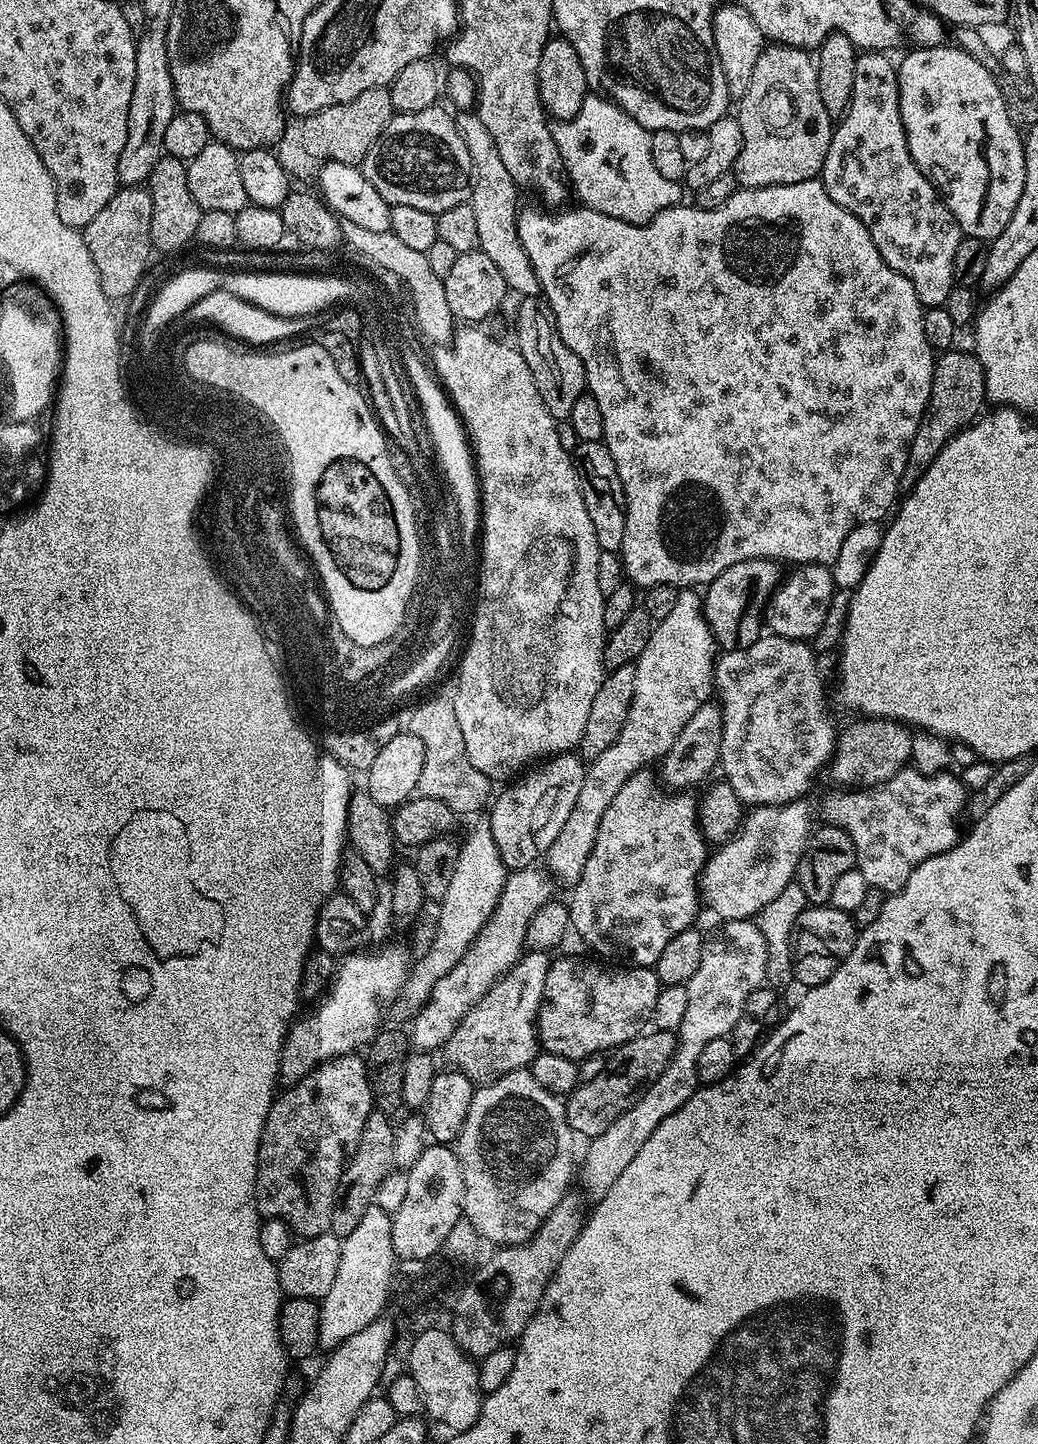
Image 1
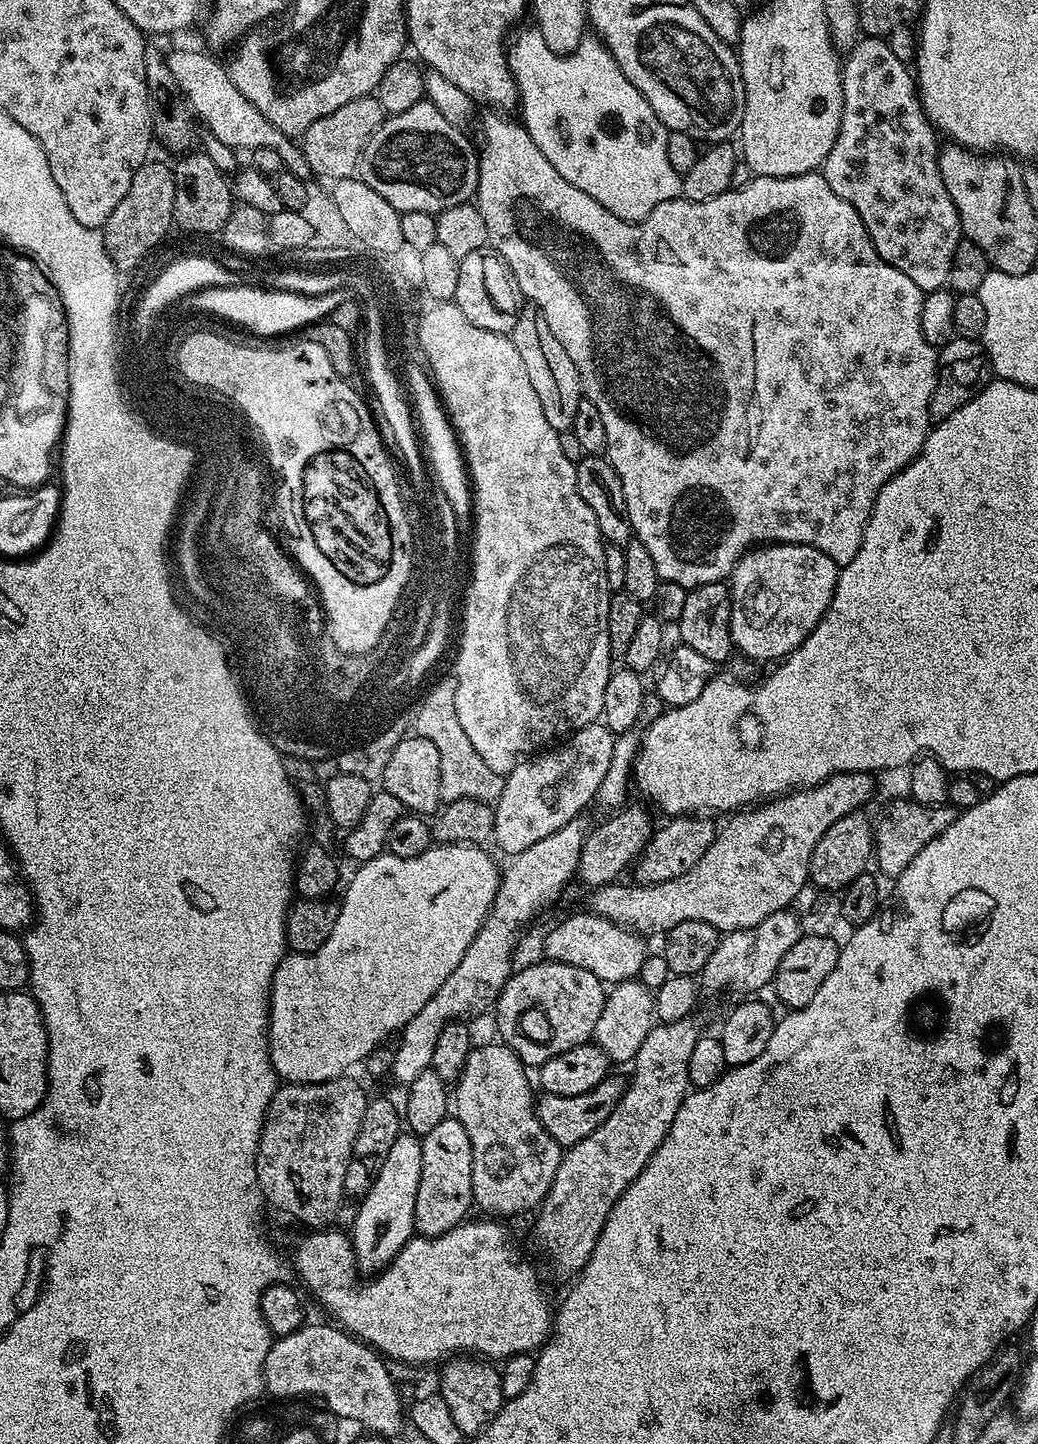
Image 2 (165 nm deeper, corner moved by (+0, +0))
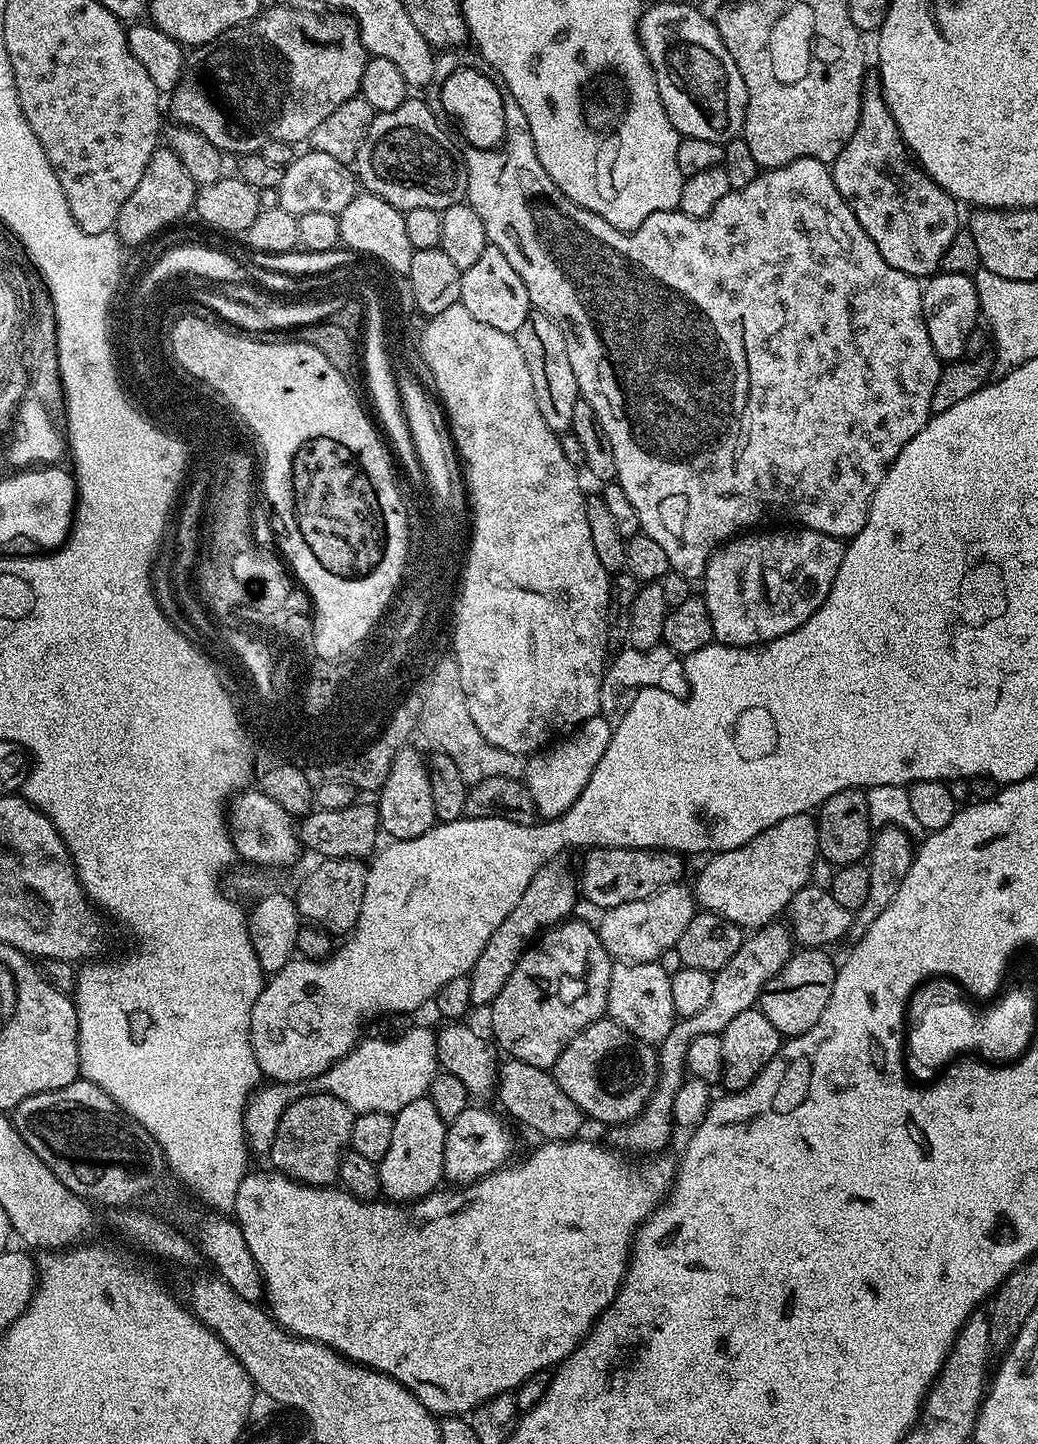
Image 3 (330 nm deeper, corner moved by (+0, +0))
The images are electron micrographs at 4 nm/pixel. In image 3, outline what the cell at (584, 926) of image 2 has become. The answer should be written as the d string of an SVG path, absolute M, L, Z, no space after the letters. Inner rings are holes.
M683 883L671 884L662 891L650 898L642 898L638 902L626 902L622 906L603 909L599 913L600 924L595 925L595 930L600 936L600 941L609 956L617 961L657 961L664 950L670 950L676 947L678 938L682 938L682 930L690 924L690 918L695 916L698 911L698 905L694 899L693 893L684 889Z

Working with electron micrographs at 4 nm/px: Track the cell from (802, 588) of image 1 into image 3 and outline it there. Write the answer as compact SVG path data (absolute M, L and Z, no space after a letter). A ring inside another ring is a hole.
M809 528L768 531L772 530L737 535L708 560L702 577L702 598L710 610L712 635L721 644L751 648L798 630L826 602L830 586L834 586L845 541Z

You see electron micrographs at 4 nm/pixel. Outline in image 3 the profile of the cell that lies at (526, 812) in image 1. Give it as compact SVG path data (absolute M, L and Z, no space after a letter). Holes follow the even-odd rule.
M597 714L585 720L575 731L574 740L566 740L554 748L549 747L529 757L524 785L532 795L535 811L539 815L541 813L543 819L557 819L577 800L578 794L585 789L597 768L602 754L609 748L613 725L602 717Z

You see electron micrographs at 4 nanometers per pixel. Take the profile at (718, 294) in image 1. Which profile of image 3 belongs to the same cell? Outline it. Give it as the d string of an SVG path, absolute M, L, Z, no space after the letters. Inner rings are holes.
M506 90L502 91L502 102L504 103L502 147L499 151L476 150L471 153L472 157L470 155L467 157L468 195L466 203L476 211L478 218L482 218L482 226L486 226L488 243L498 246L498 250L502 250L502 254L506 254L506 262L510 262L510 266L514 266L518 278L522 278L522 282L526 286L529 305L537 312L545 312L563 330L570 366L574 370L574 378L580 388L580 396L591 406L594 414L598 414L598 422L602 422L602 430L606 430L606 438L610 438L610 450L614 450L614 466L616 467L615 483L620 484L622 490L626 490L626 498L630 498L630 506L634 506L634 514L638 514L640 532L645 536L654 538L654 542L658 542L658 546L662 546L662 550L666 550L669 569L689 578L703 577L712 553L721 547L725 541L735 537L741 530L752 530L757 526L771 525L768 524L771 520L789 520L792 523L789 525L809 528L822 534L830 534L842 541L847 541L858 535L862 526L866 526L868 511L872 508L872 499L886 474L886 470L892 465L894 458L898 458L898 454L906 446L906 442L910 442L910 438L914 438L914 434L918 434L918 430L922 430L926 426L928 417L933 415L932 399L934 398L934 390L938 386L942 361L937 356L934 346L930 346L930 334L926 334L926 322L922 310L921 281L910 274L902 274L902 270L894 270L894 266L890 266L890 262L886 262L886 258L882 258L882 254L878 254L878 246L874 246L874 242L870 242L870 234L866 234L866 230L862 230L858 218L854 218L854 214L848 203L842 198L842 194L838 194L838 186L834 186L831 167L823 159L815 156L795 160L789 164L783 164L780 168L761 171L744 189L728 192L726 198L722 198L722 202L718 202L718 206L714 206L714 210L710 210L710 214L688 216L679 210L655 212L650 214L650 218L646 218L646 222L642 222L640 228L635 228L632 232L620 232L614 226L610 226L610 222L606 222L602 218L598 218L598 214L578 206L573 200L566 198L566 194L562 194L562 190L558 190L554 178L550 178L550 174L546 174L542 162L538 162L538 154L534 146L534 138L530 138L526 114L522 114L518 102L514 102L514 98Z

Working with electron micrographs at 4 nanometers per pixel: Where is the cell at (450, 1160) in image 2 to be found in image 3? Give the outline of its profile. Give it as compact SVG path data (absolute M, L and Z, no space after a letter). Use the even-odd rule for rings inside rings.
M470 1106L458 1114L448 1124L448 1133L446 1134L446 1146L444 1147L444 1177L445 1181L453 1180L453 1185L467 1186L480 1180L483 1176L489 1176L492 1172L498 1172L505 1167L508 1156L508 1128L491 1112L488 1108L476 1108Z

